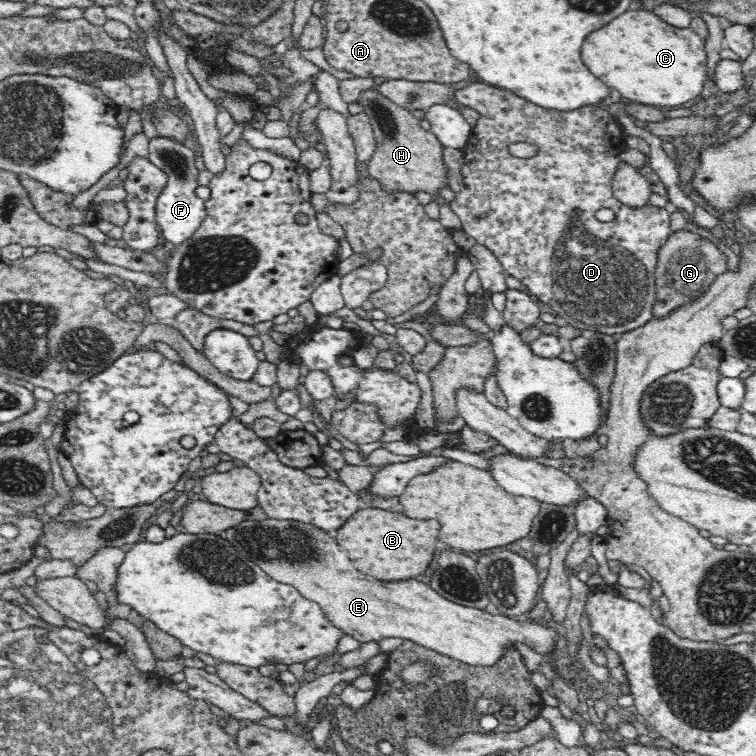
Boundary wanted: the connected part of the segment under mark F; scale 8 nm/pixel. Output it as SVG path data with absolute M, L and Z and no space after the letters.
M162 136L148 139L146 158L168 176L166 186L162 188L160 196L156 198L155 219L165 239L174 245L182 244L186 238L190 238L207 216L205 201L195 193L200 186L197 179L200 171L196 167L196 157L197 155L189 143L181 143L171 137Z

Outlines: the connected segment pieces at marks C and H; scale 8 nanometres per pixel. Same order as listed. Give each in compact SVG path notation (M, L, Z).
M628 10L614 18L610 24L594 30L590 38L582 44L582 60L588 70L602 78L610 88L618 90L624 98L648 106L682 107L699 99L699 94L708 82L706 73L707 56L704 51L705 39L691 29L680 30L662 22L656 14L646 10Z
M376 87L363 90L356 103L361 104L362 112L368 116L376 139L374 152L362 166L363 172L379 180L386 192L422 190L438 199L438 190L446 189L446 169L442 163L442 143L436 135L426 132L410 111L388 100Z

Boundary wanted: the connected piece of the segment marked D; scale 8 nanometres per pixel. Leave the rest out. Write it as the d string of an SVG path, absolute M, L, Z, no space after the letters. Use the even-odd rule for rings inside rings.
M472 83L465 88L455 90L455 97L459 104L464 104L468 108L474 109L480 116L478 124L472 128L473 133L469 136L469 141L464 146L464 164L460 168L461 172L461 188L456 193L453 200L448 202L450 208L456 213L456 216L462 222L461 229L465 231L465 235L476 241L482 246L488 247L490 251L499 259L507 274L512 274L514 278L518 278L521 284L528 287L529 293L538 301L542 301L551 306L568 324L576 326L576 328L584 328L579 330L580 335L584 336L586 332L601 332L602 334L614 334L620 336L622 333L637 327L644 326L652 316L652 306L656 298L655 277L651 274L655 270L657 264L656 252L660 250L660 246L666 244L666 240L672 233L670 230L670 214L664 207L657 207L650 202L646 202L644 206L632 208L626 206L618 200L612 192L612 174L620 162L620 154L626 148L624 145L625 133L623 127L615 118L606 110L596 108L596 106L586 105L574 110L556 110L555 108L542 108L513 92L486 83ZM513 142L527 142L528 144L536 144L539 146L538 154L529 158L519 158L513 156L508 151L508 146ZM600 208L610 208L615 212L614 222L603 223L596 219L596 212Z

